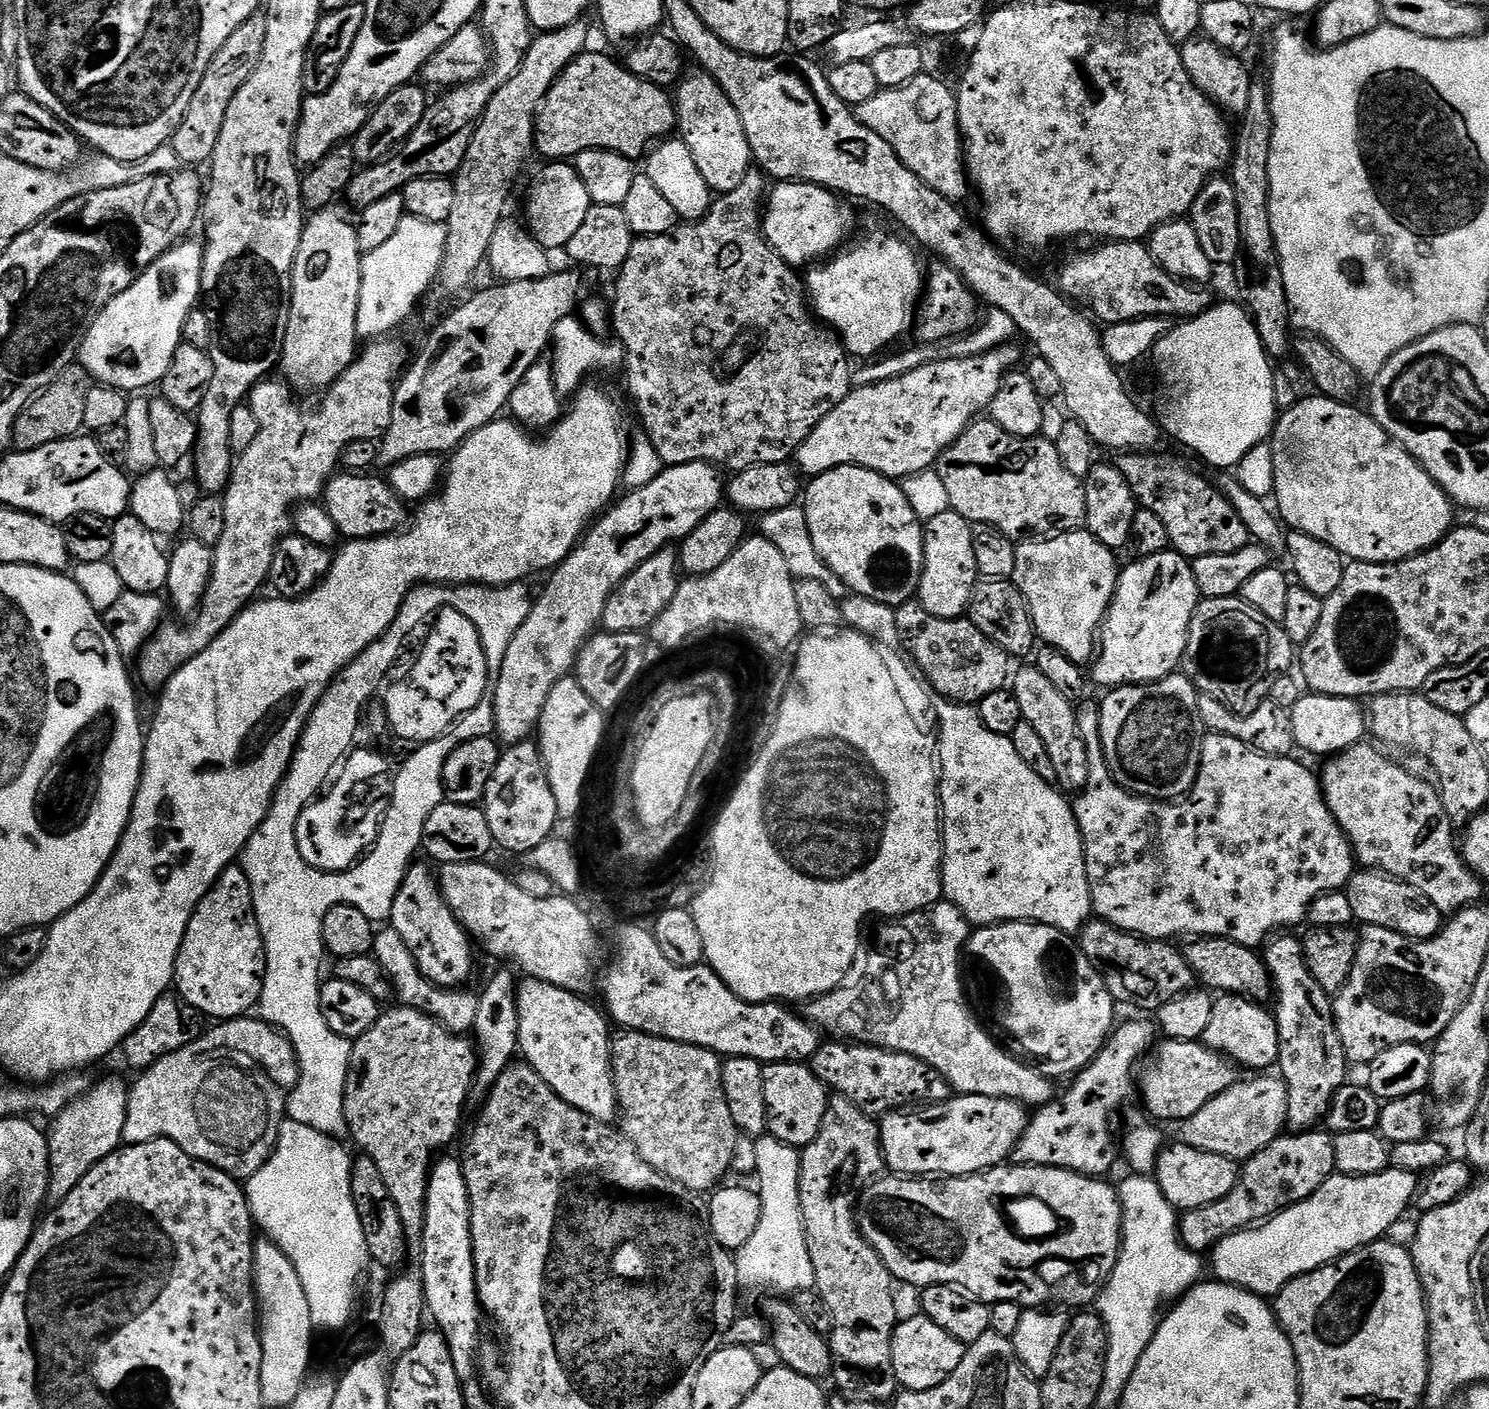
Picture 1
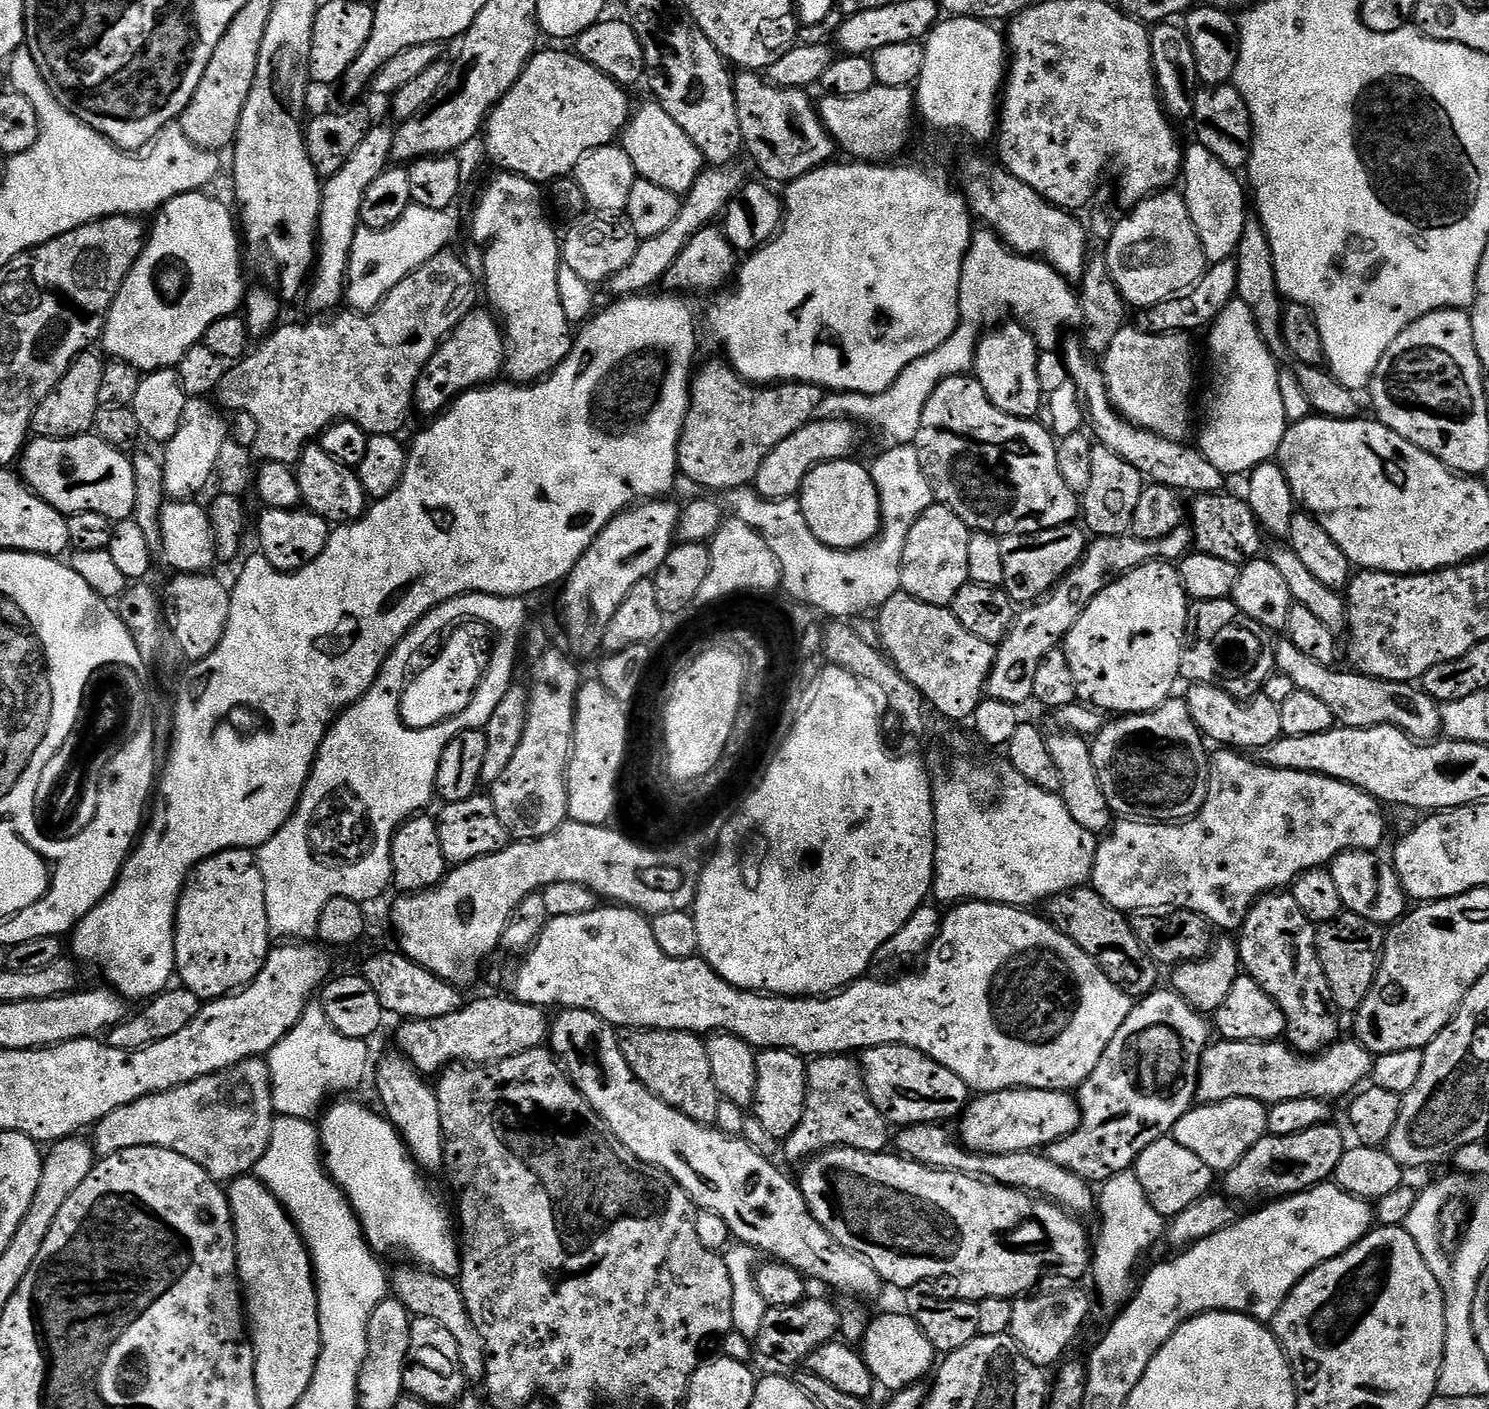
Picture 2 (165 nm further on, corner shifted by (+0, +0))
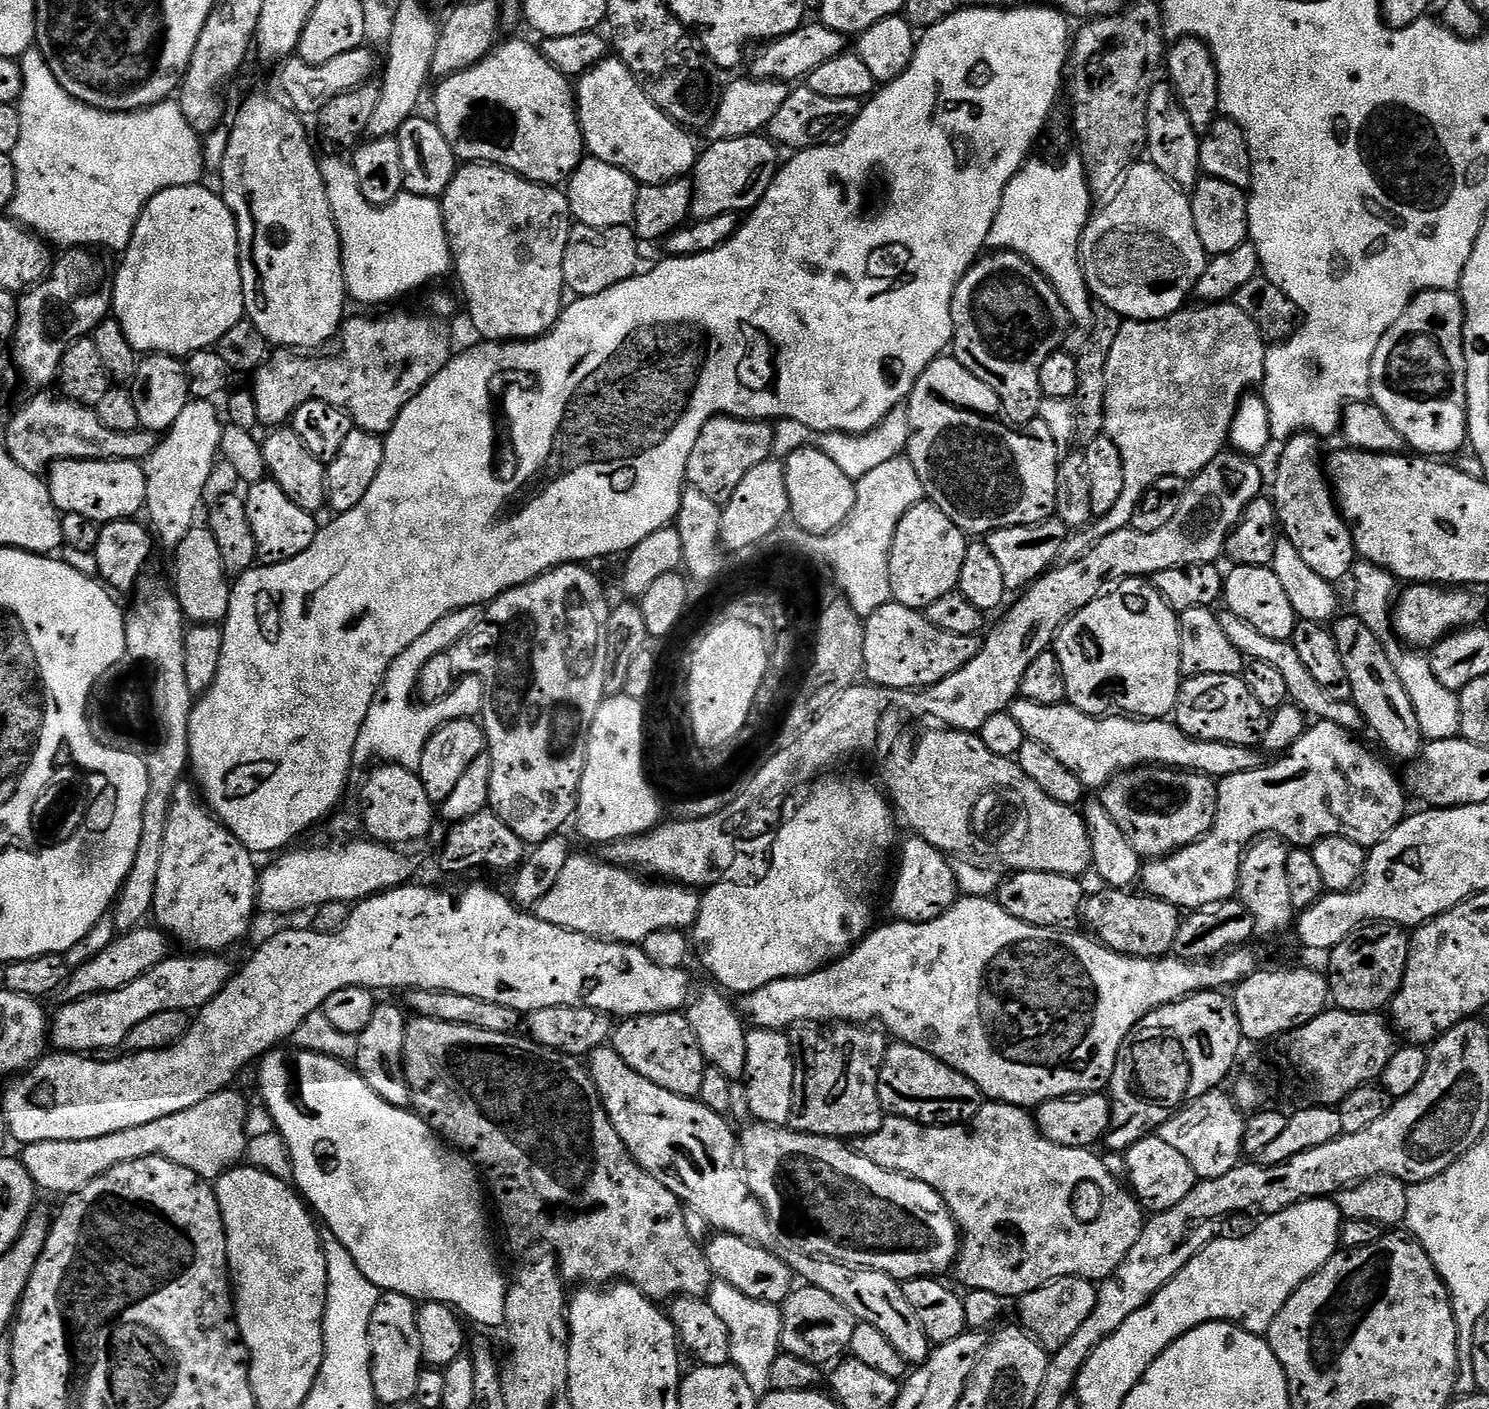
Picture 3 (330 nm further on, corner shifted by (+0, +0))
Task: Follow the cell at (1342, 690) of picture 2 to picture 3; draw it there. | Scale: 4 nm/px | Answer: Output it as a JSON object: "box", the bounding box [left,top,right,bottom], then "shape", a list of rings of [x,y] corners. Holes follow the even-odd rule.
{"box":[1219,611,1365,734],"shape":[[[1221,611],[1219,617],[1226,638],[1230,638],[1230,642],[1243,654],[1245,661],[1270,662],[1270,666],[1274,666],[1274,670],[1281,672],[1282,679],[1286,681],[1289,701],[1297,708],[1301,708],[1309,717],[1334,722],[1334,726],[1342,726],[1353,734],[1359,733],[1359,728],[1365,727],[1364,719],[1356,704],[1353,704],[1351,700],[1336,700],[1330,694],[1326,694],[1326,690],[1322,690],[1322,686],[1318,686],[1318,682],[1314,682],[1310,670],[1306,670],[1302,658],[1298,658],[1298,650],[1294,650],[1291,642],[1266,638],[1266,634],[1254,630],[1254,626],[1250,626],[1250,622],[1242,622],[1242,618],[1238,618],[1238,614],[1233,612]]]}

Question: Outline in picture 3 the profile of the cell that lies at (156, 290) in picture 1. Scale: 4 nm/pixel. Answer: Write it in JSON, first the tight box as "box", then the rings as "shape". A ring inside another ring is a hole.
{"box":[112,183,245,358],"shape":[[[203,183],[191,184],[190,186],[178,186],[177,188],[163,188],[152,201],[144,207],[140,221],[132,235],[132,241],[128,251],[123,253],[124,260],[114,272],[114,283],[112,285],[112,306],[114,318],[122,326],[130,346],[134,346],[140,354],[163,354],[177,358],[187,358],[194,352],[203,352],[211,349],[230,330],[230,326],[237,324],[239,320],[245,319],[244,291],[242,290],[242,274],[240,273],[240,239],[236,229],[234,214],[226,206],[223,195],[219,191],[204,188]]]}

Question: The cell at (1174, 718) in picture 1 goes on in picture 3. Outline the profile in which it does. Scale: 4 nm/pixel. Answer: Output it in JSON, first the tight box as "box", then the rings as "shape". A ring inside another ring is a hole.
{"box":[1098,766,1216,858],"shape":[[[1145,766],[1119,772],[1099,793],[1098,799],[1141,858],[1159,858],[1190,846],[1212,830],[1216,817],[1216,786],[1213,777],[1200,772]]]}

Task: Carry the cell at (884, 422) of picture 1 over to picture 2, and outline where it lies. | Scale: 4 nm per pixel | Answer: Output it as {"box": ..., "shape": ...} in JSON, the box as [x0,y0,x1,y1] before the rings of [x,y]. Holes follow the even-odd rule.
{"box":[754,418,857,500],"shape":[[[819,418],[802,426],[802,430],[794,430],[794,434],[790,434],[790,438],[785,438],[783,442],[778,442],[778,446],[770,450],[766,462],[762,462],[754,481],[756,495],[763,500],[786,500],[795,497],[806,474],[810,474],[810,470],[816,465],[831,460],[847,460],[853,455],[852,451],[856,448],[855,431],[857,429],[845,419],[825,422]]]}

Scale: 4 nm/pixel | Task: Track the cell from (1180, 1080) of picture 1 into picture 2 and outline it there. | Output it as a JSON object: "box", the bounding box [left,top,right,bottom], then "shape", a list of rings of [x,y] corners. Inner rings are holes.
{"box":[1196,1038,1373,1106],"shape":[[[1220,1038],[1209,1043],[1202,1054],[1196,1099],[1200,1104],[1217,1104],[1230,1098],[1254,1098],[1271,1106],[1312,1096],[1333,1102],[1339,1096],[1351,1097],[1371,1077],[1373,1063],[1372,1053],[1355,1038],[1341,1038],[1316,1056],[1301,1056],[1284,1042]]]}

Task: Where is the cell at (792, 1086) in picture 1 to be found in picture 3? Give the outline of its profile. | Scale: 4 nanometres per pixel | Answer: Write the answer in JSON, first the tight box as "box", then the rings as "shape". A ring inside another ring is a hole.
{"box":[742,1027,797,1125],"shape":[[[753,1027],[746,1038],[746,1070],[742,1083],[746,1090],[748,1111],[753,1121],[761,1124],[787,1125],[790,1118],[790,1106],[794,1103],[794,1066],[797,1053],[783,1031],[774,1028]]]}

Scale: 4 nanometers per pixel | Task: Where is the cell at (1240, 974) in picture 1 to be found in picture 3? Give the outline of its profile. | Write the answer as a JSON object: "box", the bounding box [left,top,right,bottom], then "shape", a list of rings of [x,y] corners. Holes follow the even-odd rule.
{"box":[1082,886,1182,960],"shape":[[[1107,886],[1101,887],[1101,889],[1101,892],[1096,892],[1093,896],[1091,893],[1085,899],[1082,909],[1082,924],[1089,928],[1087,931],[1105,948],[1117,952],[1120,956],[1133,956],[1143,960],[1158,960],[1167,957],[1175,949],[1182,919],[1181,909],[1174,907],[1170,902],[1159,900],[1156,896],[1147,894],[1135,896],[1135,891]]]}

